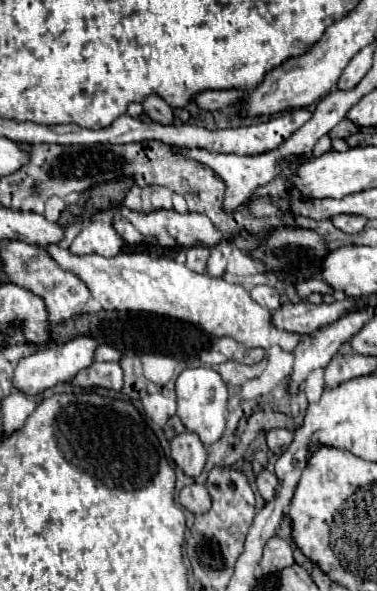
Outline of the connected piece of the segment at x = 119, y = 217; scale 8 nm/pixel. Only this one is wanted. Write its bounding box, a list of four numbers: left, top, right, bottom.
[112,207,224,247]

